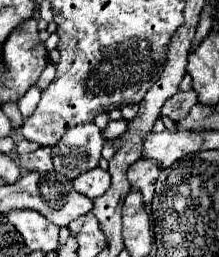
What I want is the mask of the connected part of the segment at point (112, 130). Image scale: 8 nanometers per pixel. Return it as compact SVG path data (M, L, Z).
M125 119L119 121L110 121L102 136L106 140L112 140L124 133L128 128L128 122Z

